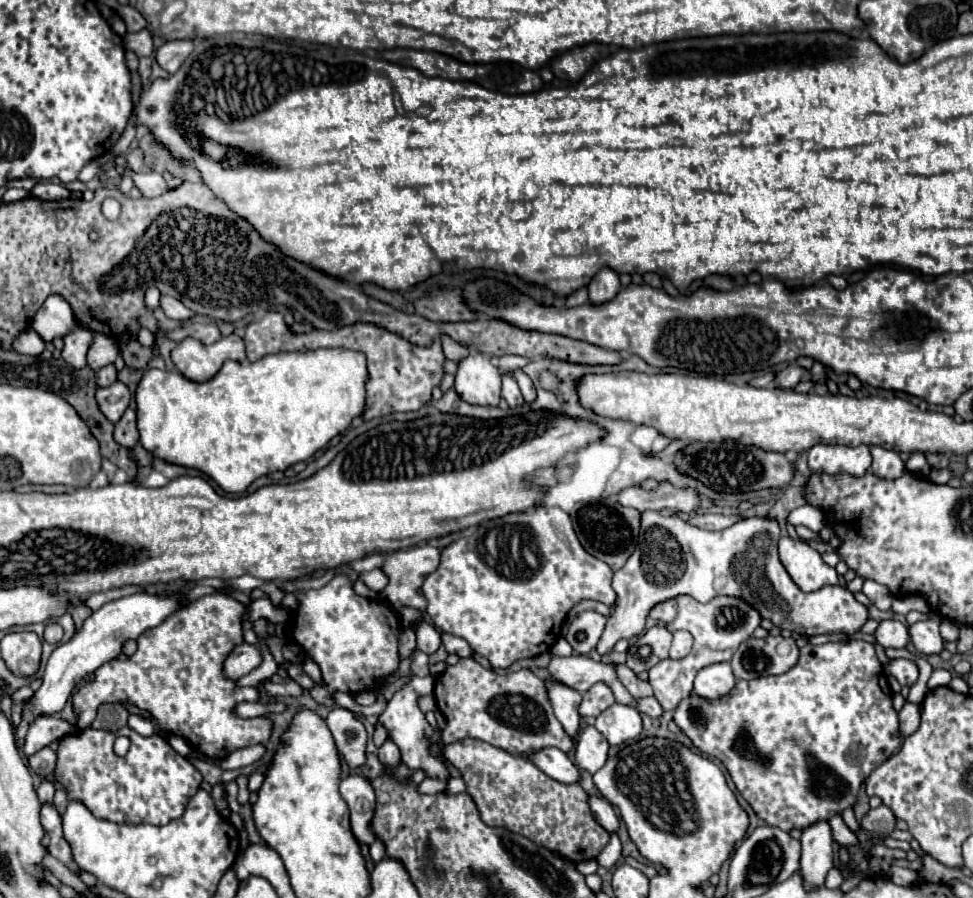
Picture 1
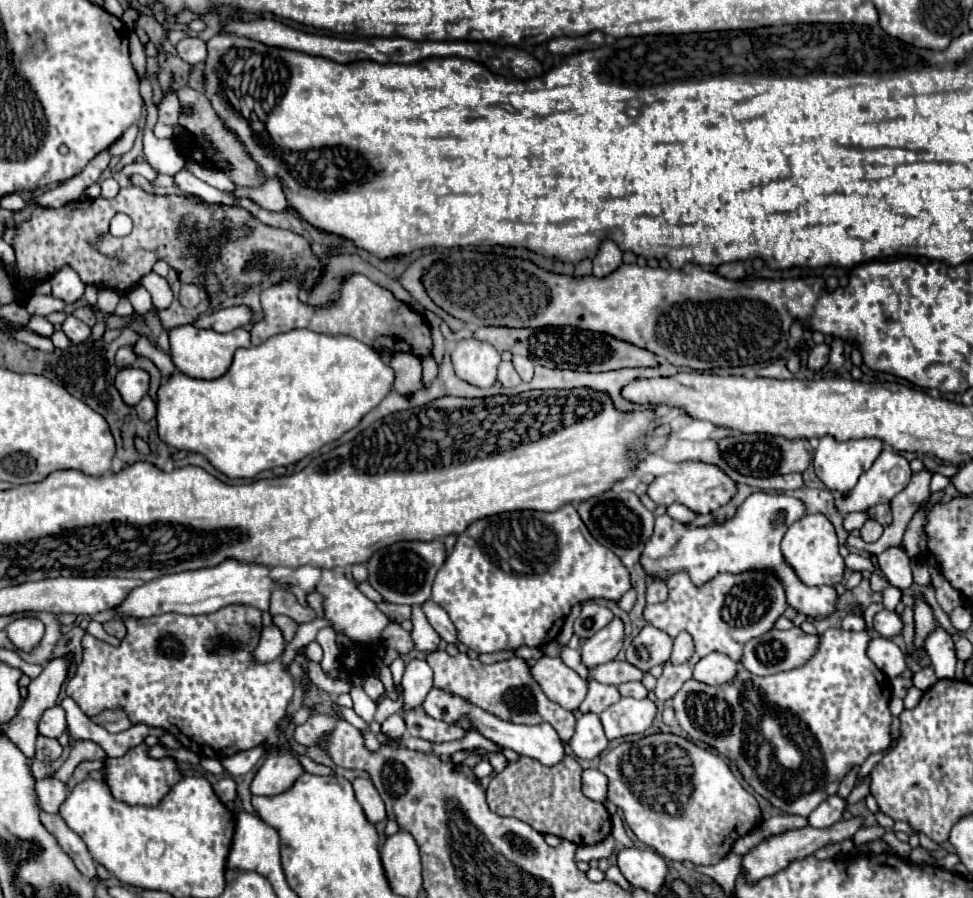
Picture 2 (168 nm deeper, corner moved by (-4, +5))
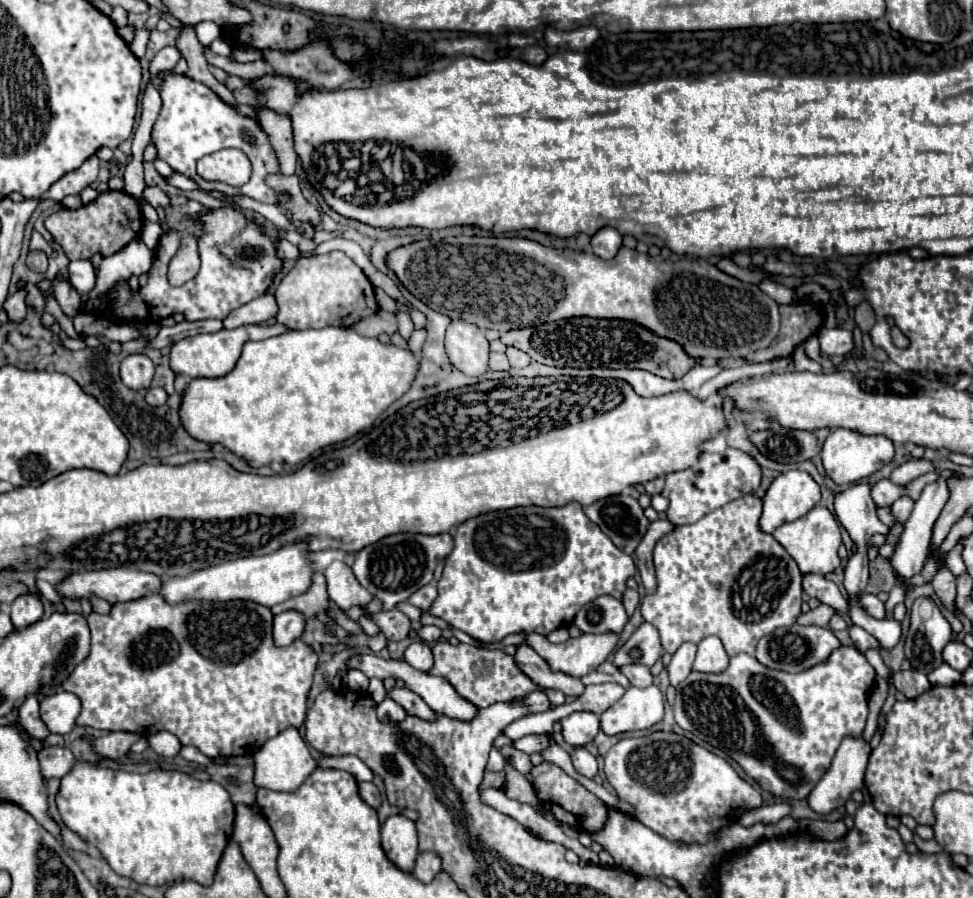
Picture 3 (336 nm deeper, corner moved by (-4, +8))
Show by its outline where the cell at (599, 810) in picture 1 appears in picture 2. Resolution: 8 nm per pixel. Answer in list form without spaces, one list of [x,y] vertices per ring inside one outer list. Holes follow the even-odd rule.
[[[587,768],[587,770],[583,770],[581,778],[583,778],[583,794],[591,800],[605,802],[605,798],[607,798],[607,776],[601,774],[599,770]]]

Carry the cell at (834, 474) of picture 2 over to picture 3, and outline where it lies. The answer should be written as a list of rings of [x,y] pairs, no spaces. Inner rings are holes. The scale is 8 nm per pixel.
[[[835,429],[829,433],[829,437],[823,443],[821,459],[827,477],[837,485],[851,485],[861,479],[867,479],[877,469],[881,469],[885,463],[893,459],[893,441],[883,435],[859,435],[849,429]]]

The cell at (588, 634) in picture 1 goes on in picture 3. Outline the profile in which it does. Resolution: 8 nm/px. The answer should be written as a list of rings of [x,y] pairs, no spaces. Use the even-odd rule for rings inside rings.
[[[601,595],[579,609],[579,613],[573,619],[573,625],[581,633],[605,633],[605,631],[621,633],[627,621],[629,619],[623,603],[609,595]]]

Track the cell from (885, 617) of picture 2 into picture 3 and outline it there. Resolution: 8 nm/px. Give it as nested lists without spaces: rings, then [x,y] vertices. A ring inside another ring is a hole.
[[[863,593],[861,599],[859,599],[859,605],[861,605],[871,617],[875,617],[875,619],[887,619],[887,615],[885,615],[885,605],[883,605],[875,595]]]

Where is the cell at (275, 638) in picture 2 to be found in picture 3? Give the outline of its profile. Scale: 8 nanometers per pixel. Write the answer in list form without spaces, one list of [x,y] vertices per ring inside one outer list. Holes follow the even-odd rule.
[[[285,611],[273,619],[273,643],[287,647],[305,631],[305,619],[299,611]]]

